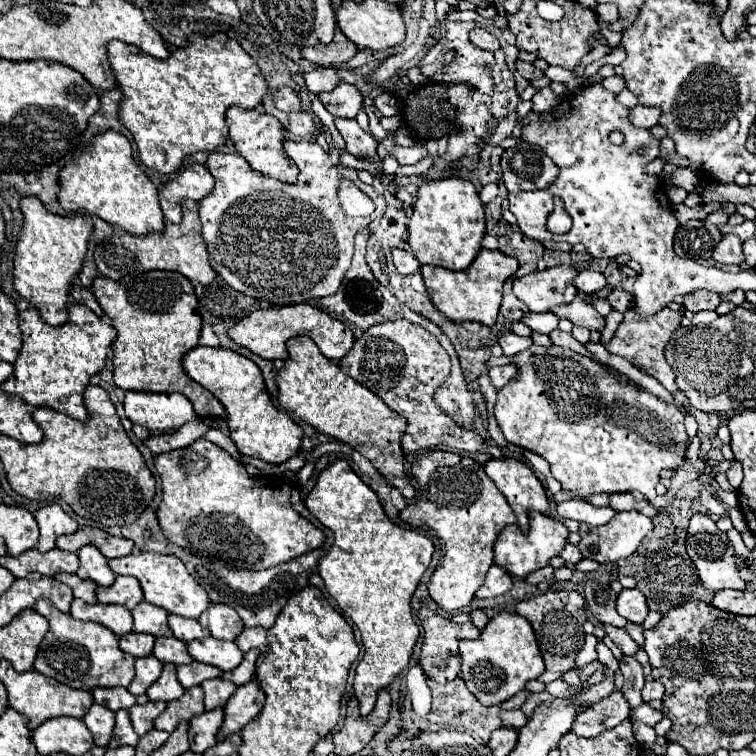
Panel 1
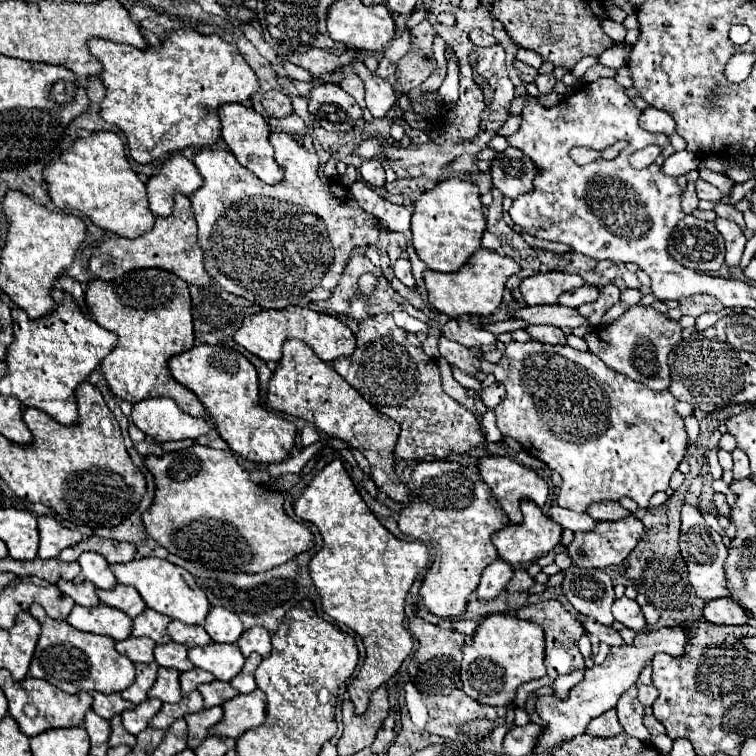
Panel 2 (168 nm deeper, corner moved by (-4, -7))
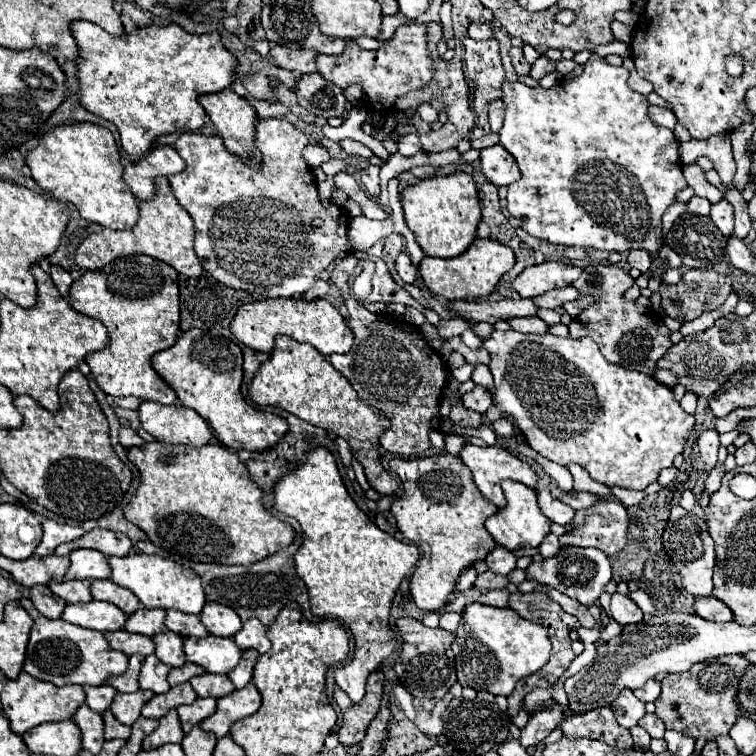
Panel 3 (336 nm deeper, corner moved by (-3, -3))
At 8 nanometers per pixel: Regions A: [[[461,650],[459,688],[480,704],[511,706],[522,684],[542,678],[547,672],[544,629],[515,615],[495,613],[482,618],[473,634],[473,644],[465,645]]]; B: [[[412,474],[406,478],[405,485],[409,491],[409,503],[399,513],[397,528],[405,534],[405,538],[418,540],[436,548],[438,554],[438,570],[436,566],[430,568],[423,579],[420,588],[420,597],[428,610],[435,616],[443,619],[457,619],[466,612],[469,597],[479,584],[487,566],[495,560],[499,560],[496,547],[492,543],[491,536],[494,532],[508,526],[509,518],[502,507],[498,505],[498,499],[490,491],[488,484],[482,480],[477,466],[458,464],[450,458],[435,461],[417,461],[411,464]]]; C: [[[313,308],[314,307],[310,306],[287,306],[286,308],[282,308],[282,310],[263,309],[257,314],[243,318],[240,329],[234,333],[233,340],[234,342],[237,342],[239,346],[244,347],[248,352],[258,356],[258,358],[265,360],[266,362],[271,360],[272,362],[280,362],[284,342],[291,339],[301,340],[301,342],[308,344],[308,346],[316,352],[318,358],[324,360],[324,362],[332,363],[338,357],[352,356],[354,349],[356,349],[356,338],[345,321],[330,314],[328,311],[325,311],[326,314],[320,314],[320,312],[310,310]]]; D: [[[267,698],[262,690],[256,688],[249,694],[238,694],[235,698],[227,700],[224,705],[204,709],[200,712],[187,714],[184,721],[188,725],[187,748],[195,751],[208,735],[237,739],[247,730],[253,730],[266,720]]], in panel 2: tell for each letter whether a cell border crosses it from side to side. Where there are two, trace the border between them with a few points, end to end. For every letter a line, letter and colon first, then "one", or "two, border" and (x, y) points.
A: one
B: one
C: one
D: two, border (221, 706), (223, 716), (208, 731), (209, 734)

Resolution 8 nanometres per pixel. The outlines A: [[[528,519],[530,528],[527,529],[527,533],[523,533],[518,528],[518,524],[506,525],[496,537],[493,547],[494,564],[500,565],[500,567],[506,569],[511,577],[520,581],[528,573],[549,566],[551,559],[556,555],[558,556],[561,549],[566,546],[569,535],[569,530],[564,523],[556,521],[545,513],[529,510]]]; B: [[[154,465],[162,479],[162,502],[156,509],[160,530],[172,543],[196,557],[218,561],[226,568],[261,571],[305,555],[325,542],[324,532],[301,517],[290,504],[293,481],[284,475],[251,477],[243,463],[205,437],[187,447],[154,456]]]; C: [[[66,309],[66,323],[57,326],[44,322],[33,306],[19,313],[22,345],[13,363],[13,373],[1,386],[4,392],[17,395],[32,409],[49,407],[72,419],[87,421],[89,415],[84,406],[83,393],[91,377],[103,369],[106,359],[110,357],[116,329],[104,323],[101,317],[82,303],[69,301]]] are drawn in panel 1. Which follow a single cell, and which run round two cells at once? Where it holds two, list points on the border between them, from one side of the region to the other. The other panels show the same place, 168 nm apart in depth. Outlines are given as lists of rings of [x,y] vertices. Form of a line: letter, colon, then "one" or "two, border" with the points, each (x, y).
A: one
B: one
C: one

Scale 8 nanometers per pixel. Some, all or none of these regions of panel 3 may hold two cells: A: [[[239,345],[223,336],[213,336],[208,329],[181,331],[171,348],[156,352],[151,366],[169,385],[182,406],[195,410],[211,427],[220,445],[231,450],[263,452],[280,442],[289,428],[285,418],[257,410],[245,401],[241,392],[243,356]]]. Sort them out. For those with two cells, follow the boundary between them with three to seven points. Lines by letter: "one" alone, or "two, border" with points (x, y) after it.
A: one

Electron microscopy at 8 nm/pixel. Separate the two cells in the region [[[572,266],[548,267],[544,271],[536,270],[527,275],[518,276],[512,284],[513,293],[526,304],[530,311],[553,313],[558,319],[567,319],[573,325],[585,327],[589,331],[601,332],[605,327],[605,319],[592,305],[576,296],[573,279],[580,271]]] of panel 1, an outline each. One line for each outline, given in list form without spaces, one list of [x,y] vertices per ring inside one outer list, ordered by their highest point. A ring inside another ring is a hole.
[[[572,266],[548,267],[518,276],[512,284],[513,293],[536,313],[549,312],[555,306],[570,303],[577,297],[573,279],[580,272]]]
[[[574,297],[570,303],[555,306],[549,310],[558,319],[567,319],[573,325],[585,327],[589,331],[603,331],[605,327],[605,319],[600,313],[585,300],[580,297]]]

